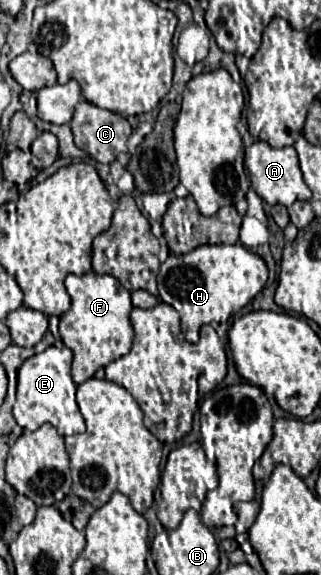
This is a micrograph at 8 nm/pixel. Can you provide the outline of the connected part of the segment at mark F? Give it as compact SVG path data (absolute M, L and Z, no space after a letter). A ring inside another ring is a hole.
M94 272L82 276L68 274L64 286L72 298L72 306L66 314L60 316L60 336L74 352L72 380L82 384L90 380L98 368L104 368L112 360L130 352L134 336L130 324L132 302L130 292L114 276L100 276Z

